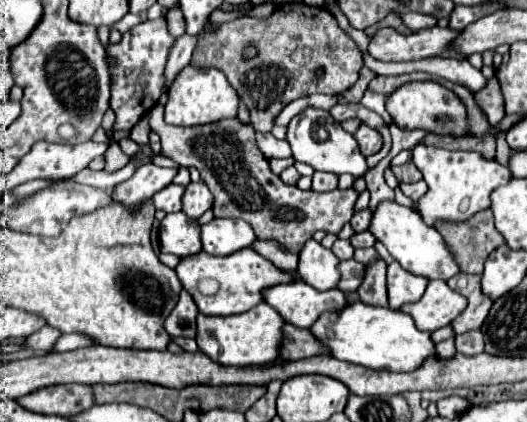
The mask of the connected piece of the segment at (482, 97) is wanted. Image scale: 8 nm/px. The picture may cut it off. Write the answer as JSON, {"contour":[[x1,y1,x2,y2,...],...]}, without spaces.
{"contour":[[495,76,491,80,487,80,487,86,483,90,475,92,475,100,483,108,483,112,487,114,489,124,497,126,499,120,505,116,505,106,503,106,501,88,499,88,499,82]]}

